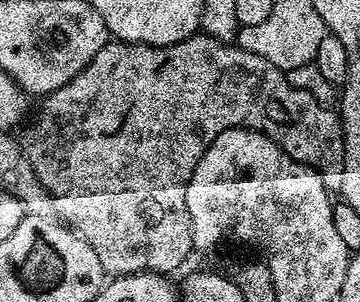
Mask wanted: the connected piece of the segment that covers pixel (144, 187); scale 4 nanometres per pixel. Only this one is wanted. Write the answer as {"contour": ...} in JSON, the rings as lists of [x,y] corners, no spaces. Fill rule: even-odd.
{"contour":[[[196,32],[190,38],[172,46],[146,46],[140,42],[108,40],[101,52],[97,52],[97,56],[93,56],[86,68],[77,72],[73,80],[69,80],[69,84],[57,88],[40,102],[43,103],[39,106],[39,115],[31,123],[26,123],[27,131],[24,132],[23,138],[21,137],[23,155],[29,160],[29,164],[33,164],[33,172],[37,172],[41,184],[51,193],[51,199],[55,202],[55,214],[76,234],[80,234],[89,244],[89,248],[93,248],[93,252],[97,252],[97,260],[101,260],[101,268],[107,276],[144,272],[171,276],[174,275],[174,270],[193,254],[191,221],[185,204],[185,192],[201,156],[223,130],[256,130],[277,143],[293,160],[312,166],[316,172],[322,174],[328,187],[335,188],[339,185],[339,171],[343,168],[343,123],[339,121],[338,113],[334,109],[319,105],[317,100],[313,100],[313,96],[309,96],[309,92],[293,88],[286,73],[269,64],[265,56],[257,56],[257,52],[249,52],[244,46],[215,39],[204,32]]]}

